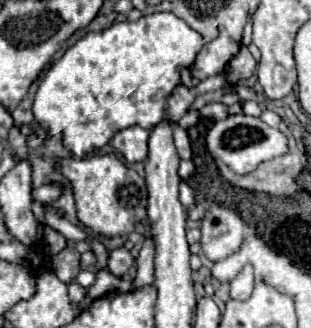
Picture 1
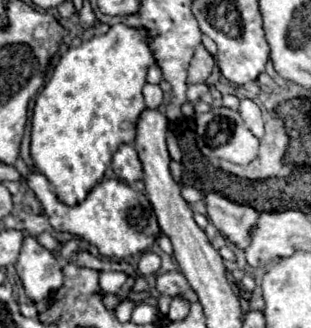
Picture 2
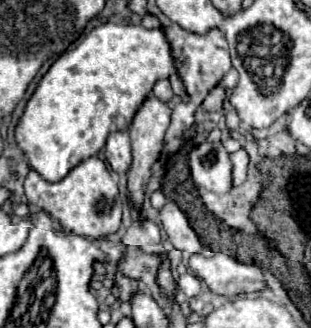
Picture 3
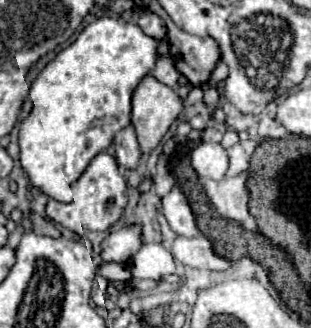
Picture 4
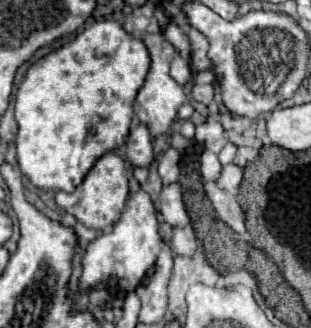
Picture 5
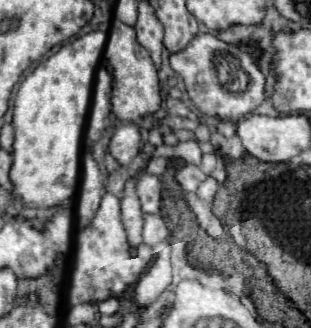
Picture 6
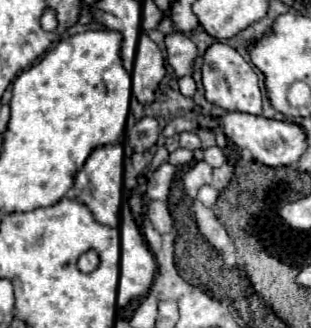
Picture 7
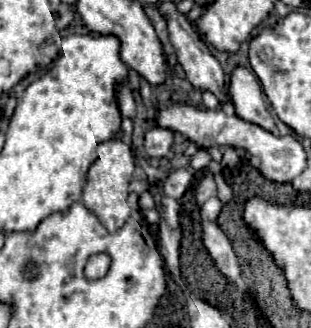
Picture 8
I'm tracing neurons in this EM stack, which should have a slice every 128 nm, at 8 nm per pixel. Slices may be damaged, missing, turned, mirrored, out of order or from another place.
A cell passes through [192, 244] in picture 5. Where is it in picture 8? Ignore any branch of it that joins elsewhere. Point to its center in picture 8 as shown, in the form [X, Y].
[170, 208]

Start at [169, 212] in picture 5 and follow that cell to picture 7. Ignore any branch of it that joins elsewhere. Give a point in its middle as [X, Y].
[158, 185]

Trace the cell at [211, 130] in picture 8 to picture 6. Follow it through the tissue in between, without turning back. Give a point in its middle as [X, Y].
[273, 139]

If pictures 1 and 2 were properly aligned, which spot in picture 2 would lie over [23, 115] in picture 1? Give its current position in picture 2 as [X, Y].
[26, 159]

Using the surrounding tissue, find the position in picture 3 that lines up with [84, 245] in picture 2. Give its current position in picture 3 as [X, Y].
[47, 213]

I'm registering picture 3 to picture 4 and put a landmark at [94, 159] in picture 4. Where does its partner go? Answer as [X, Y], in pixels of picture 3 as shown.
[87, 160]

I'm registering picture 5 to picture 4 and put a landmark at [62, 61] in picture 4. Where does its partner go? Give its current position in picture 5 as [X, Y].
[70, 61]

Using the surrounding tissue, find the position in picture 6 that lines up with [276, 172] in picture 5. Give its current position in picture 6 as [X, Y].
[261, 175]

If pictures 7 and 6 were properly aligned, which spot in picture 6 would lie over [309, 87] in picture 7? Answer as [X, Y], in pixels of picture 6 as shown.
[301, 91]

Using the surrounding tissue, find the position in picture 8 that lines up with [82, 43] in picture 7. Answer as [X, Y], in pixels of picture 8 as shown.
[84, 43]

